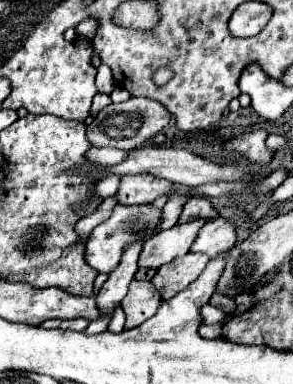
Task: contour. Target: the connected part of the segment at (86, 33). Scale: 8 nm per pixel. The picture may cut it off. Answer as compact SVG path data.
M85 19L85 21L81 21L81 25L75 27L75 31L77 31L77 35L81 39L91 39L95 29L97 29L97 21L95 19Z

